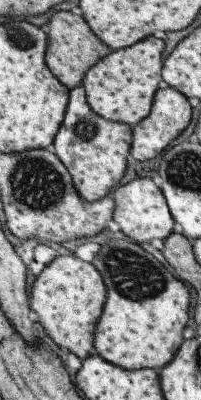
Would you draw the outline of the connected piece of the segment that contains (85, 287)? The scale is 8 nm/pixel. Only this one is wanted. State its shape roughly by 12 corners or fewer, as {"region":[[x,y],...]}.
{"region":[[60,254],[34,280],[33,317],[80,359],[94,348],[106,286]]}

